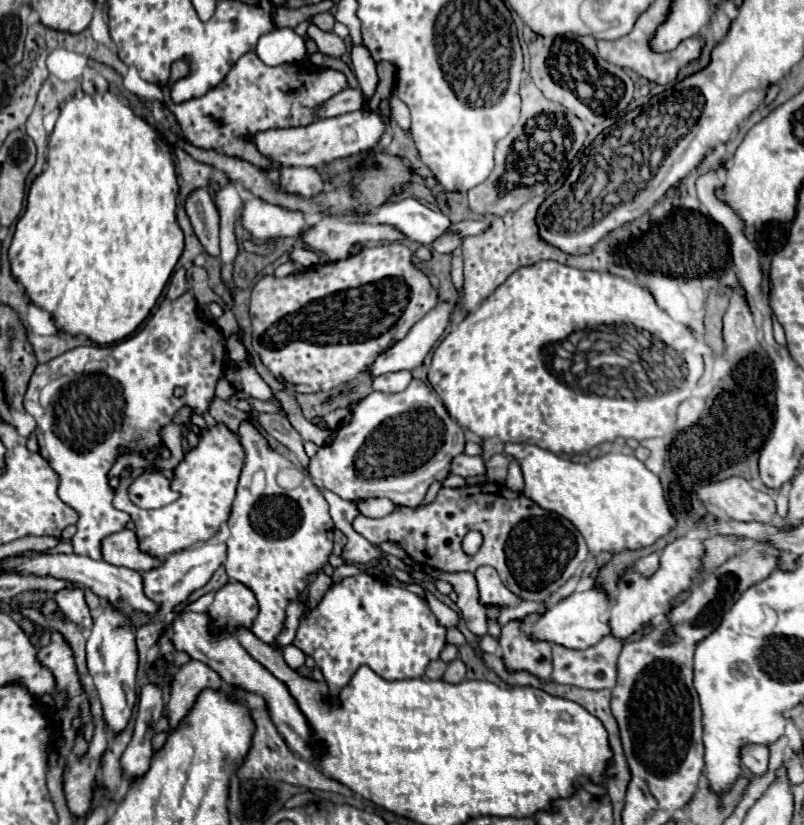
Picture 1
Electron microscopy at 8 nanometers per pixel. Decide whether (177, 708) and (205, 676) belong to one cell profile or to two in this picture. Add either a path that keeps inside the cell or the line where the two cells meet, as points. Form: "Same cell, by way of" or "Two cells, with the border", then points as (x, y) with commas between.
Same cell, by way of (185, 688)

